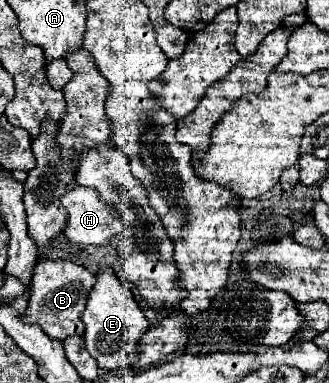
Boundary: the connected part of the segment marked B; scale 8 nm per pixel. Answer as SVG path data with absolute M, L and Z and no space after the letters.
M43 260L35 266L31 278L31 296L27 312L21 316L27 324L37 324L49 338L65 340L75 334L83 334L81 312L85 310L87 296L95 284L95 274L75 264L73 260Z

